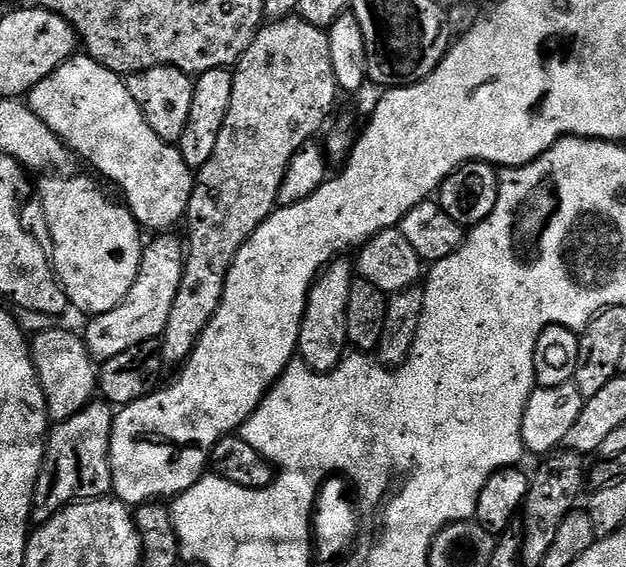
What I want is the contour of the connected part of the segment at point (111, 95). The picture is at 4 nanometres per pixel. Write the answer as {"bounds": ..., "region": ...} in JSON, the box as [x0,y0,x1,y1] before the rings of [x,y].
{"bounds":[26,55,194,235],"region":[[[77,55],[34,86],[26,95],[26,104],[75,156],[77,153],[82,160],[89,161],[106,180],[120,188],[123,204],[132,212],[141,230],[153,229],[153,234],[160,235],[175,230],[172,228],[185,220],[192,198],[194,170],[184,162],[175,144],[158,139],[158,135],[150,131],[150,123],[146,123],[138,103],[134,103],[134,95],[130,95],[128,82],[121,74],[102,67],[102,63],[90,56]]]}

